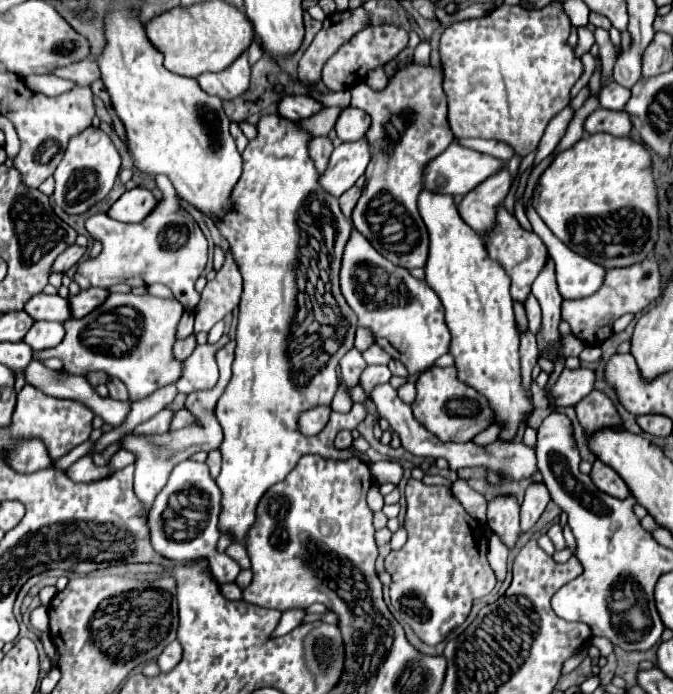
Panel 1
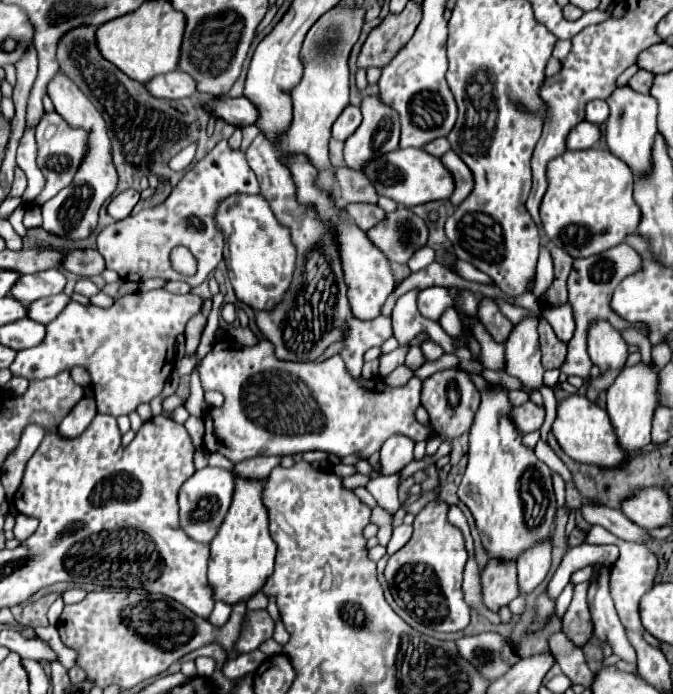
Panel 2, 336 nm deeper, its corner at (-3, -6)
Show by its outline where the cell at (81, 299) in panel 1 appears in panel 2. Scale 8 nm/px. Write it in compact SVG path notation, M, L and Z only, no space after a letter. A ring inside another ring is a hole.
M64 292L56 294L56 296L40 298L28 306L28 318L48 324L48 322L52 322L52 318L56 318L64 310L64 306L68 306L68 302L70 302L70 298Z

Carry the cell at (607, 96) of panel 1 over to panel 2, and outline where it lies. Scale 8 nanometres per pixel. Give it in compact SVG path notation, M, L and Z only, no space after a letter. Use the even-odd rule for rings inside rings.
M606 100L588 102L586 120L592 122L592 124L604 124L608 120L608 104L606 104Z

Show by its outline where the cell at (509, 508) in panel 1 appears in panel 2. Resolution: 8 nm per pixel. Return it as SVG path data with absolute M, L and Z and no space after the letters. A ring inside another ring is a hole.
M490 558L482 572L484 604L496 612L500 606L506 606L510 600L514 600L520 594L516 578L516 562Z

